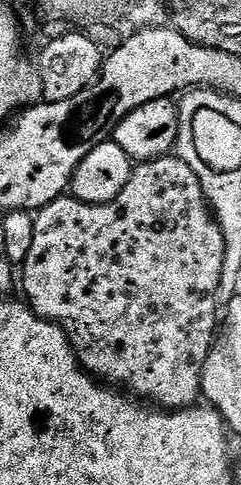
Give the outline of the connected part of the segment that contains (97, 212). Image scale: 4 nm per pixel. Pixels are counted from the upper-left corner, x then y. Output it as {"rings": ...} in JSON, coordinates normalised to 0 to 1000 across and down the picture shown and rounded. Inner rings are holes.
{"rings":[[[730,320],[664,324],[639,332],[589,332],[556,346],[544,369],[527,369],[527,386],[510,386],[510,394],[494,394],[494,402],[461,419],[365,423],[320,406],[274,402],[154,433],[137,458],[145,487],[104,544],[79,555],[79,588],[83,594],[87,588],[104,594],[95,612],[120,635],[158,645],[183,662],[216,664],[270,687],[336,759],[440,796],[498,798],[556,821],[610,823],[622,837],[672,847],[730,847],[813,837],[838,816],[834,775],[851,742],[884,720],[884,705],[909,685],[900,594],[925,567],[934,495],[917,482],[917,466],[876,445],[871,425],[855,416],[851,396],[809,353],[793,353],[768,330]]]}

